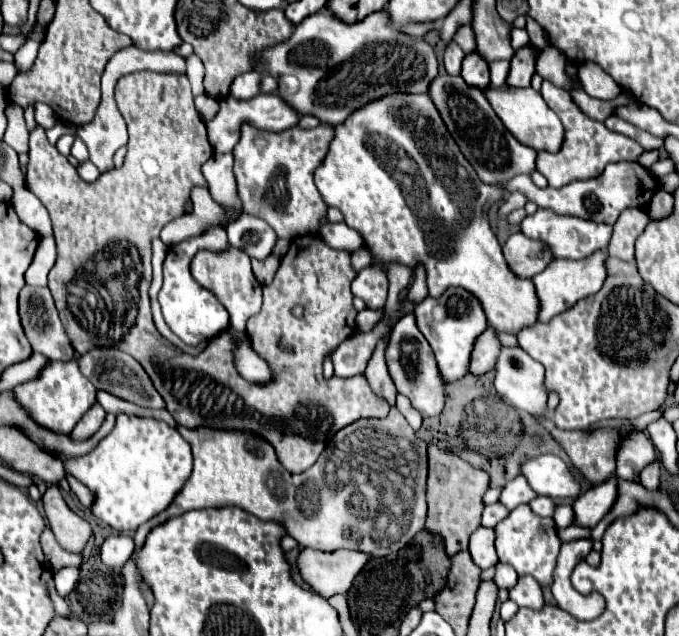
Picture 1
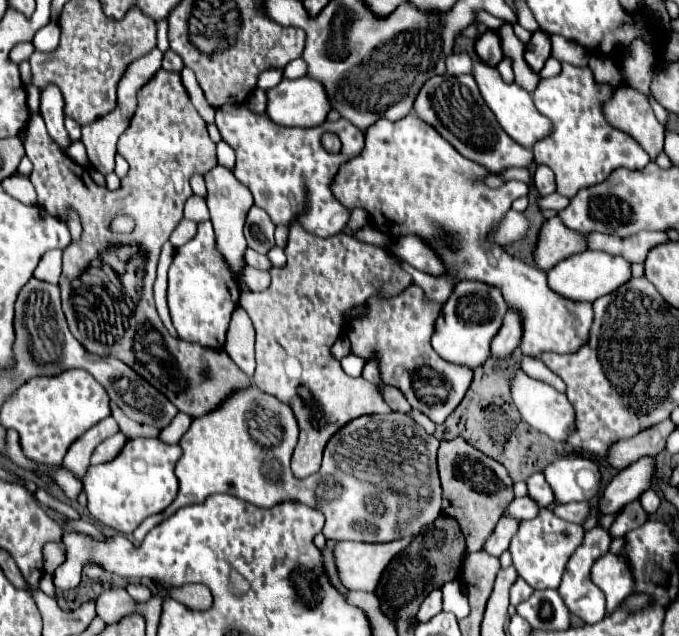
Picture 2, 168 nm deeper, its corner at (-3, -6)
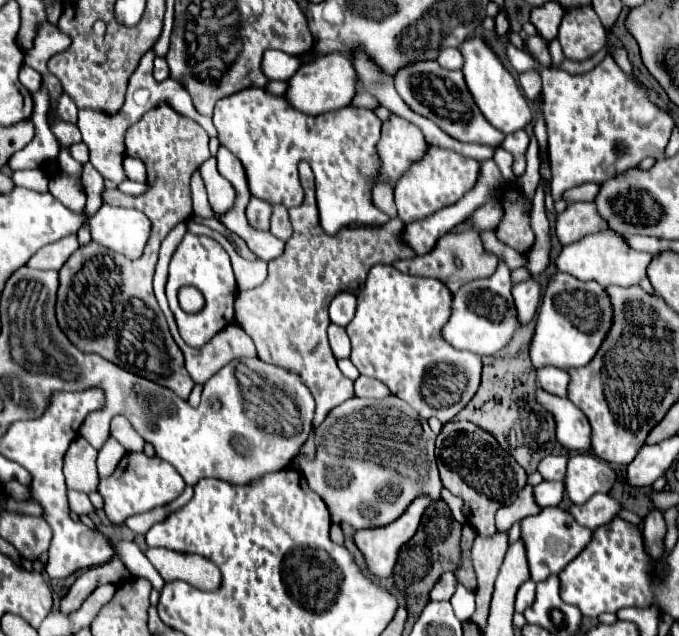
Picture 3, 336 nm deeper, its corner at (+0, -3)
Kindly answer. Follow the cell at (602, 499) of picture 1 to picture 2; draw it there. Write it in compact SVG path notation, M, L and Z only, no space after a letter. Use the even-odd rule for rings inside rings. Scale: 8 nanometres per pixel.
M646 456L630 464L626 470L620 470L618 476L608 484L600 500L600 512L612 514L624 508L626 504L638 500L646 490L652 488L656 476L656 458Z

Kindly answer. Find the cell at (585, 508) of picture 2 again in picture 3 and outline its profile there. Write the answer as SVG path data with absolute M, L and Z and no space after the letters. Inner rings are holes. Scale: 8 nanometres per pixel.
M597 493L585 505L571 505L569 513L573 515L573 519L577 523L581 523L589 529L595 529L603 523L609 523L617 515L619 509L621 509L621 505L613 497Z

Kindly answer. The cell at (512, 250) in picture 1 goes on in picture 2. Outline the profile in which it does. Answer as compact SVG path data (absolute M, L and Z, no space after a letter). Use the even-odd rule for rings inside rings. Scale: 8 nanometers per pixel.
M558 216L546 220L546 224L540 230L538 246L534 252L538 268L548 272L560 260L586 250L584 236L586 236L584 232L576 232L564 226L564 222Z

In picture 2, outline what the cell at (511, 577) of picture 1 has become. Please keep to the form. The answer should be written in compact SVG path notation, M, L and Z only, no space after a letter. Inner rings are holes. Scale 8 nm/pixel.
M518 578L518 580L514 582L512 590L510 590L510 604L512 604L512 606L518 606L518 602L524 602L526 598L530 598L532 592L534 592L532 586L528 586L522 578Z

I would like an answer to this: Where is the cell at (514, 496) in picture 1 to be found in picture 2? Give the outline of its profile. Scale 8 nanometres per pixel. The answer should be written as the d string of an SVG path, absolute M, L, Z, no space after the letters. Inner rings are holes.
M536 472L534 476L528 478L528 494L542 506L550 506L554 502L554 492L550 490L550 484L546 482L542 472Z

